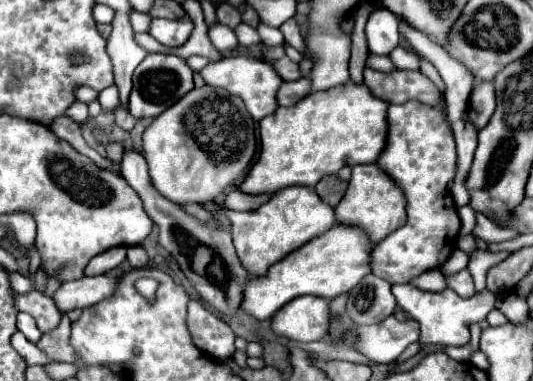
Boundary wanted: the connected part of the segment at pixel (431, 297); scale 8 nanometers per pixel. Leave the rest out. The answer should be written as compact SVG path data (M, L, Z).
M396 284L392 292L398 300L398 306L408 312L414 320L420 322L420 342L422 344L444 344L444 346L464 346L470 340L470 326L478 320L484 320L486 314L496 306L497 295L487 288L472 298L460 298L452 288L444 292L420 292L412 284Z

